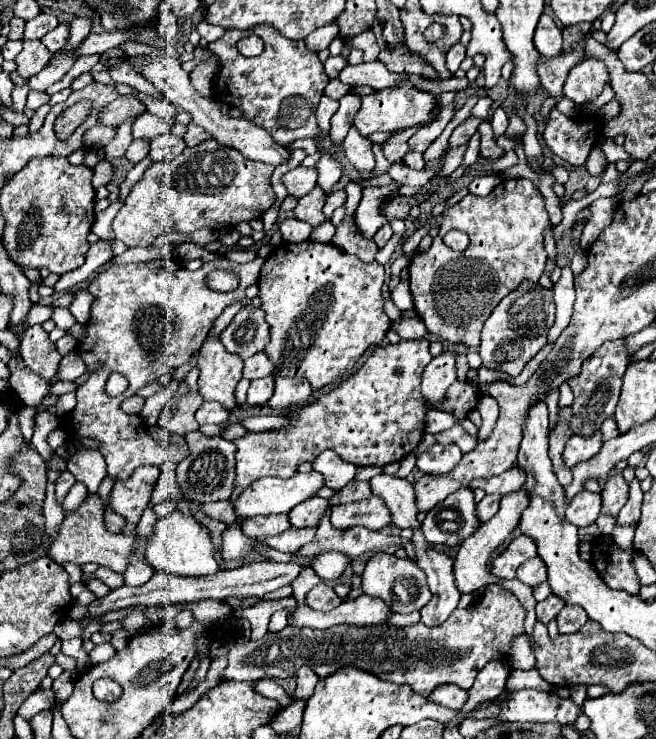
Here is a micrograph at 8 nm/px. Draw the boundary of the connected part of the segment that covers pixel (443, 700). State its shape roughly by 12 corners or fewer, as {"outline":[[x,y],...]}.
{"outline":[[437,687],[427,699],[461,709],[469,695],[459,687]]}

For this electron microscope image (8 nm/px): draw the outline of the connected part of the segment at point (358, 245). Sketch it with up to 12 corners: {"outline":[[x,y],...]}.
{"outline":[[349,183],[345,219],[337,227],[339,249],[373,261],[379,251],[373,239],[361,235],[355,225],[355,209],[361,201],[361,187]]}

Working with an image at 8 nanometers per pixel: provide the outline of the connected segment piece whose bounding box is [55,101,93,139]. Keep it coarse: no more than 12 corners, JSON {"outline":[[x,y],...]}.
{"outline":[[91,101],[67,107],[55,119],[57,139],[67,139],[91,113]]}

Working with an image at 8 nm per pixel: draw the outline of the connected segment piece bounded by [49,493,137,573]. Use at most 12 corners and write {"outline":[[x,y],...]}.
{"outline":[[99,493],[65,515],[49,557],[125,573],[137,535],[109,533]]}

